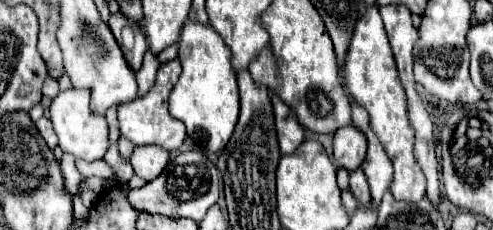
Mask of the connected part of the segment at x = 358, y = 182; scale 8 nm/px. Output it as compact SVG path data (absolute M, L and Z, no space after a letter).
M362 170L350 172L350 190L358 198L360 206L368 206L370 204L370 190L368 190L368 182L366 182Z

